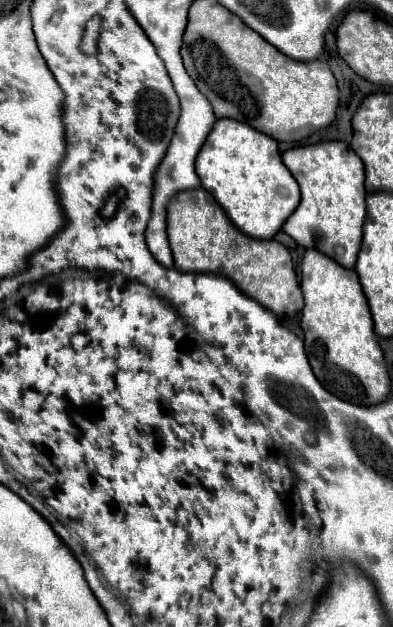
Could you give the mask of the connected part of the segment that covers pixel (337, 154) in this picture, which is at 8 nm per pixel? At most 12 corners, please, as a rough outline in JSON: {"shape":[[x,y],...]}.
{"shape":[[345,142],[283,152],[301,204],[283,232],[355,268],[361,158]]}

